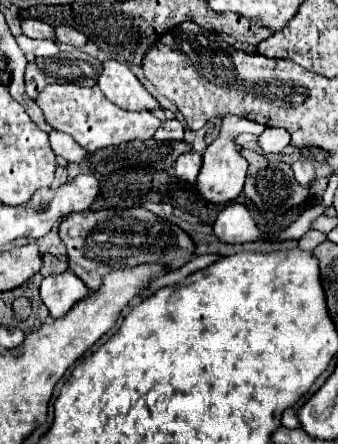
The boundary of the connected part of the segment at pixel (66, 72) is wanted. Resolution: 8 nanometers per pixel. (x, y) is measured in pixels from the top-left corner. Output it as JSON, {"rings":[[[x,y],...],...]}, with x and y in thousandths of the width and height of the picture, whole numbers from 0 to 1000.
{"rings":[[[195,122],[195,131],[107,131],[83,144],[71,180],[77,212],[107,225],[112,212],[142,189],[231,189],[231,194],[278,194],[296,171],[296,135],[237,122]]]}

